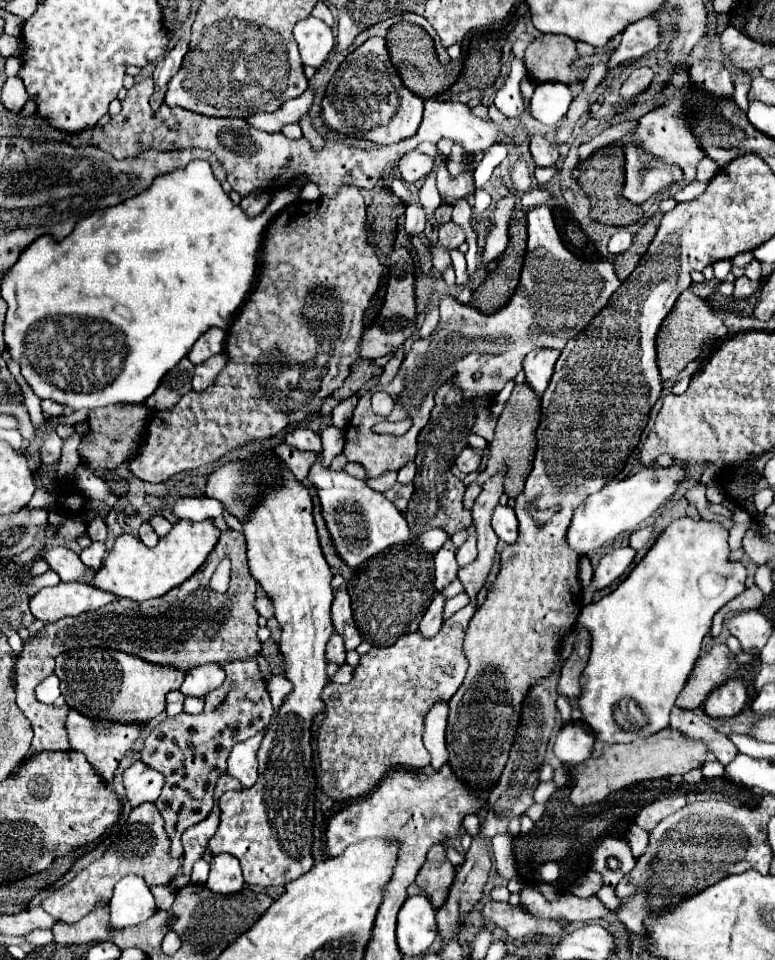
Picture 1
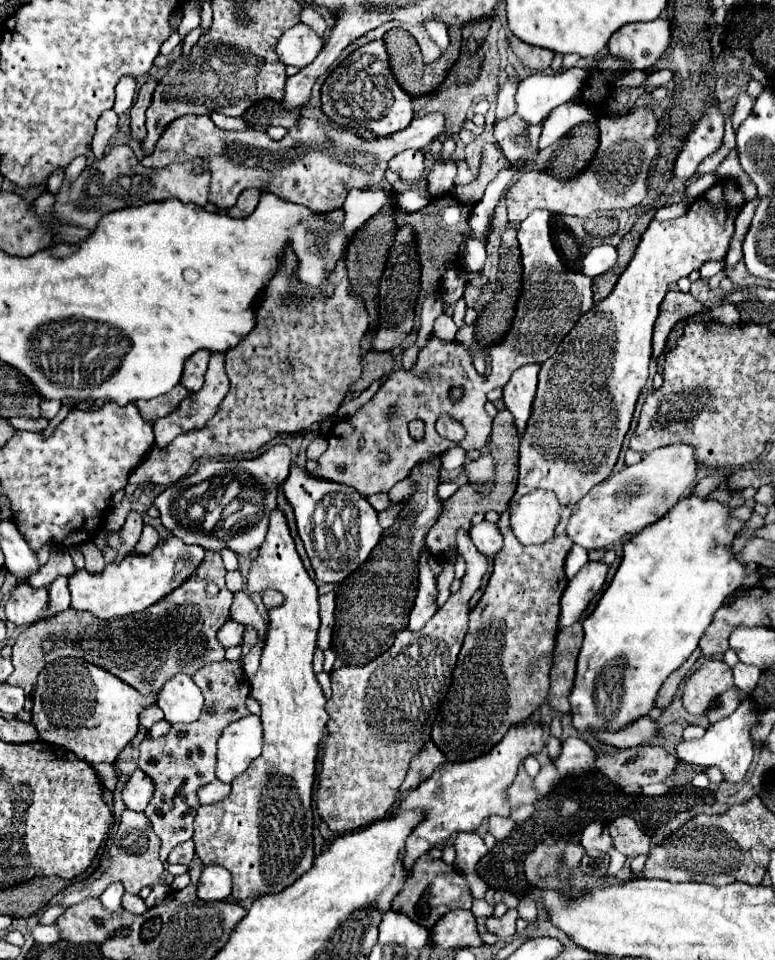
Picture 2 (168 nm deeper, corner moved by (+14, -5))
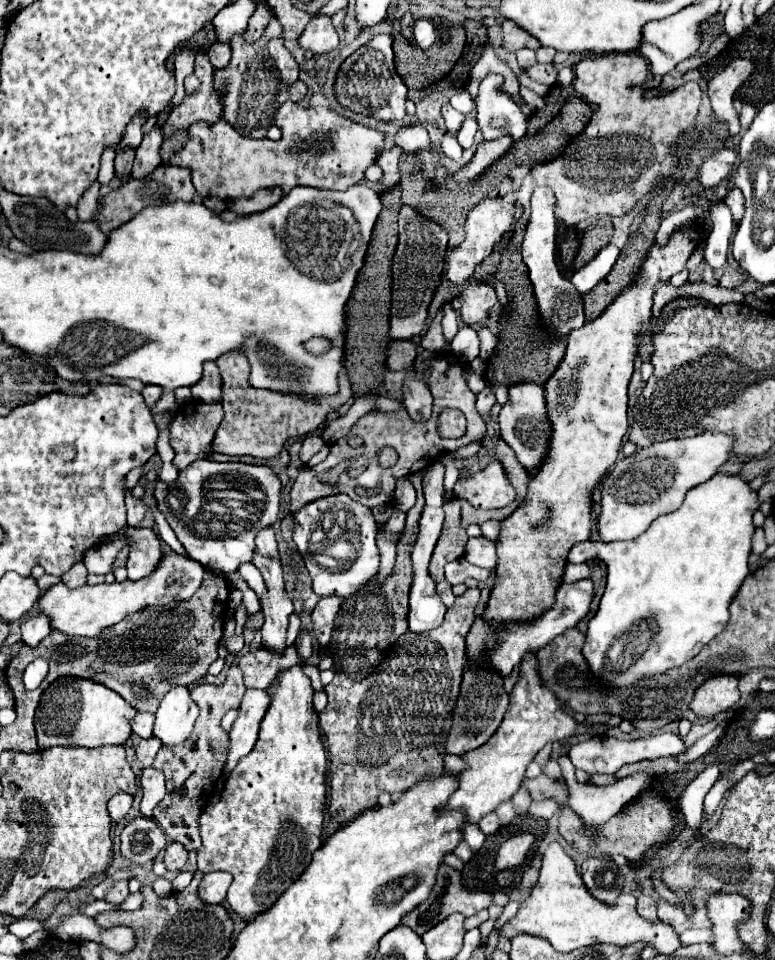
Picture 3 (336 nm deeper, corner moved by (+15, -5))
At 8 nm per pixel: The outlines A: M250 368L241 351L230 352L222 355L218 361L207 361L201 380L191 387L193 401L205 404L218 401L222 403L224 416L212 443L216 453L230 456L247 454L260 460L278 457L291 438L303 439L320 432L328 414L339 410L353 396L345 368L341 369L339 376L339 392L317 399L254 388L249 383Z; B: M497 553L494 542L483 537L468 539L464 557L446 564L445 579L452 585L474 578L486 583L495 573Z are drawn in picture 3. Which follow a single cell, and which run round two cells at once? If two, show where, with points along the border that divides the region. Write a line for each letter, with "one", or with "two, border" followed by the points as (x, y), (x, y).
A: two, border (215, 361), (214, 363), (221, 375), (221, 401)
B: two, border (463, 558), (471, 564), (494, 569)

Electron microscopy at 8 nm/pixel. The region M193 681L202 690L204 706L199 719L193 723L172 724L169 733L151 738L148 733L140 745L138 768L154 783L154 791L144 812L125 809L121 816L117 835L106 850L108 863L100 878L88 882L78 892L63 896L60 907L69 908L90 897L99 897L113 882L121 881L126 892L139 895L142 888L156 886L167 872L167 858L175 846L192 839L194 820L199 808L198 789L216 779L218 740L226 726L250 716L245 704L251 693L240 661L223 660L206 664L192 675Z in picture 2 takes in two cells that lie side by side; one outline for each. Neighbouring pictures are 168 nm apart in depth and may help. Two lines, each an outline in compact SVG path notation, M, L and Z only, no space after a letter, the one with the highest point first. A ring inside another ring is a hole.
M223 660L206 664L192 675L193 681L202 690L204 706L199 719L193 723L172 724L169 733L151 738L148 733L140 745L138 768L154 783L154 791L144 810L157 837L160 838L159 861L167 865L169 853L175 846L192 839L194 820L199 808L198 789L216 779L218 740L226 726L250 716L245 704L251 693L240 661Z
M125 809L118 827L117 835L109 842L111 848L109 851L106 850L110 865L105 870L103 869L100 878L86 883L82 890L63 896L60 907L66 909L87 898L97 898L113 882L121 881L125 891L133 895L139 895L142 888L156 886L156 883L161 882L168 866L159 861L160 838L155 834L147 815L144 812Z

